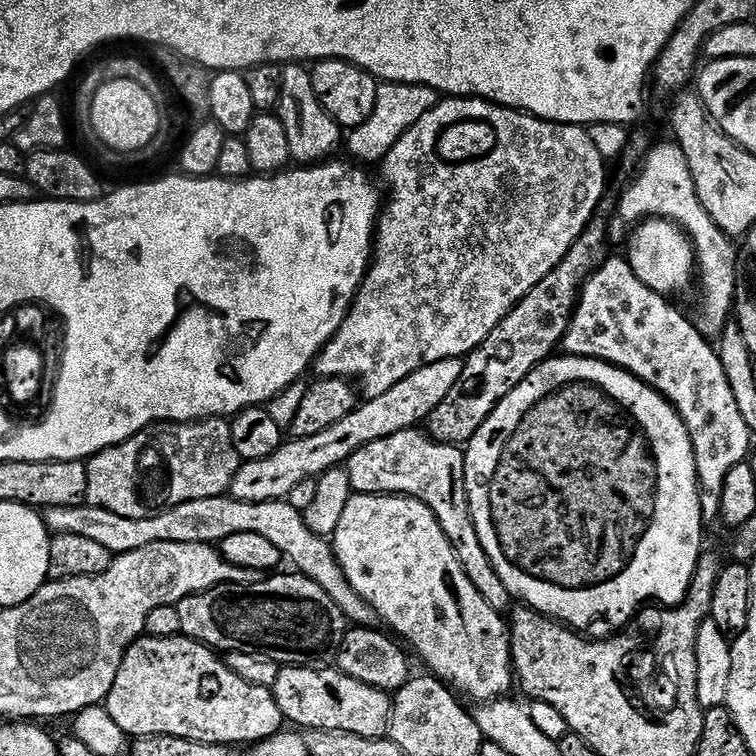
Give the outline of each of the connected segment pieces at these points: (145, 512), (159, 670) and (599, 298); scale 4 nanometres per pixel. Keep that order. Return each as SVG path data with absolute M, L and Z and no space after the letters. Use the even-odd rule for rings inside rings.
M209 418L191 424L154 424L118 446L97 452L87 461L87 503L94 508L110 510L110 514L118 514L122 518L150 518L168 508L182 506L182 502L225 495L231 489L234 474L241 463L238 450L234 450L232 426L227 419Z
M183 634L170 638L143 635L135 640L126 650L122 666L118 666L118 678L114 678L114 686L110 686L106 707L110 718L114 718L130 738L173 736L207 744L251 746L277 736L286 724L271 688L246 682L234 674L213 649Z
M623 255L615 256L605 260L604 265L592 273L580 289L580 298L576 302L576 309L572 312L564 335L563 351L570 356L605 360L616 368L626 370L631 376L637 376L643 384L649 384L676 409L676 413L683 418L691 438L696 477L700 485L700 510L705 521L717 521L720 515L720 491L725 484L726 474L748 458L752 433L742 420L734 392L730 388L726 374L720 371L717 361L704 361L700 356L692 356L691 350L688 349L689 317L687 320L672 305L671 299L650 290L650 286L646 286L646 282L642 282L642 278L634 274Z

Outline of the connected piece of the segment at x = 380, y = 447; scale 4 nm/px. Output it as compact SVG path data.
M420 430L390 434L386 438L378 438L378 442L362 446L362 450L358 450L346 462L346 471L353 493L409 496L411 500L423 502L434 518L438 518L462 570L466 570L466 578L474 582L474 590L478 590L478 594L490 602L495 612L504 614L513 607L514 598L506 590L506 582L498 578L498 570L494 570L490 554L482 550L464 481L464 452L457 445L439 444Z

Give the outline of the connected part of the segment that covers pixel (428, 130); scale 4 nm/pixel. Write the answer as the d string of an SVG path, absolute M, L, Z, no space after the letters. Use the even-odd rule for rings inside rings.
M444 98L434 105L428 113L423 114L418 122L412 126L398 140L382 161L384 168L384 188L386 199L382 204L382 211L376 222L374 233L374 251L370 256L367 272L364 273L364 281L360 283L360 289L356 297L352 299L350 310L338 326L334 338L320 352L316 358L314 372L320 378L339 378L358 385L358 392L364 400L378 398L378 394L386 394L390 386L398 386L402 378L410 378L414 370L422 370L422 366L430 366L430 362L442 362L446 358L464 358L473 352L506 318L506 314L521 300L546 274L550 274L560 263L562 258L572 248L575 242L592 223L597 215L596 207L604 196L604 183L608 180L608 172L604 169L606 156L598 152L594 143L590 140L587 127L578 124L556 124L552 120L542 120L538 116L529 116L527 112L515 108L503 108L501 104L494 104L490 100L478 100L475 98ZM478 110L482 118L488 118L494 124L494 142L492 148L480 156L464 158L464 160L448 160L442 150L440 142L444 134L462 122L470 122L472 118L476 122Z

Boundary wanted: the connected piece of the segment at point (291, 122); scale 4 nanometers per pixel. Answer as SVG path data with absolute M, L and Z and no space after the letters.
M293 62L283 65L280 73L280 97L276 103L274 115L279 118L283 129L286 130L290 154L297 165L319 164L335 157L339 153L336 152L339 148L341 150L341 126L338 122L334 122L334 118L330 118L330 114L326 114L322 102L318 102L318 94L314 94L312 73L303 63Z

